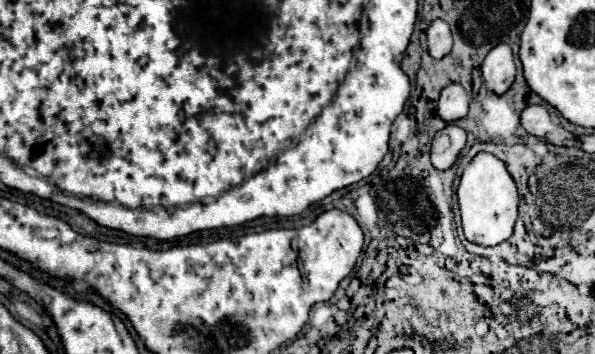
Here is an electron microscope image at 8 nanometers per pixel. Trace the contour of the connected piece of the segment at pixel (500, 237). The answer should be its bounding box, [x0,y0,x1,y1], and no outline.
[458,153,518,247]

